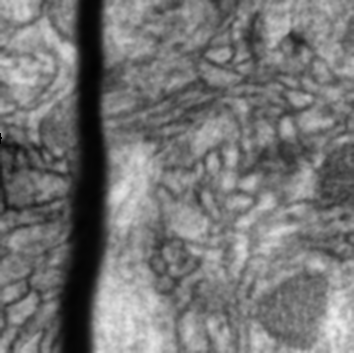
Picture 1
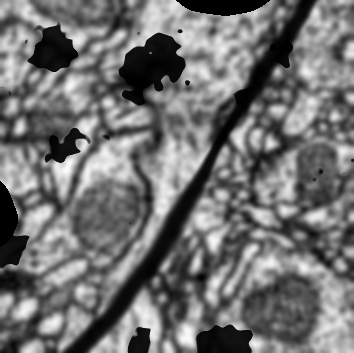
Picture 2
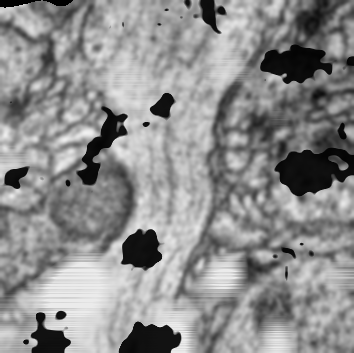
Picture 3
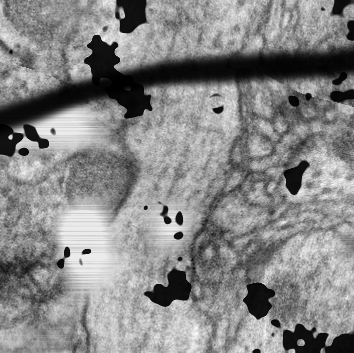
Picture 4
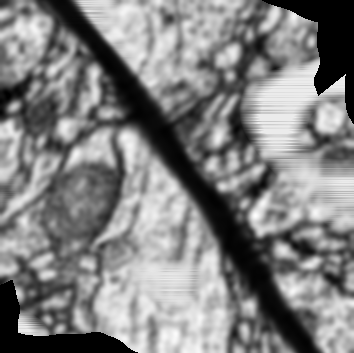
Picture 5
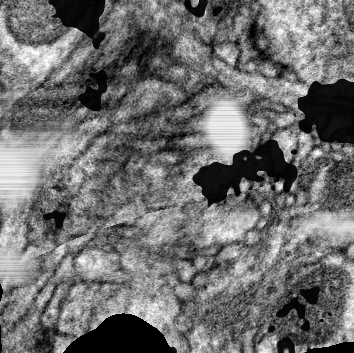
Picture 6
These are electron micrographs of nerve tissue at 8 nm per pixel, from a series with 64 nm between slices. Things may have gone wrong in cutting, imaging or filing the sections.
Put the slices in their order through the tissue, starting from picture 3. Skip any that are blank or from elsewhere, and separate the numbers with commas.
3, 4, 5, 2, 1, 6

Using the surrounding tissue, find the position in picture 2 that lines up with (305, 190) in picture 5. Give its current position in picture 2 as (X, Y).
(286, 178)

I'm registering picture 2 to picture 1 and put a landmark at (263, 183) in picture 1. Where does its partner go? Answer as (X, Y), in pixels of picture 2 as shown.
(260, 185)

